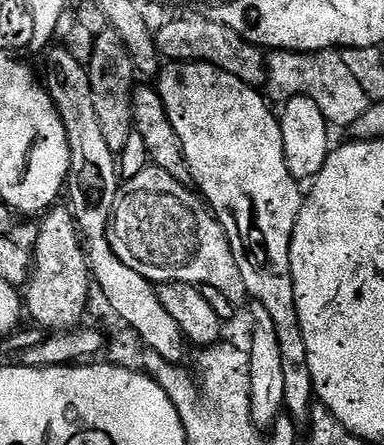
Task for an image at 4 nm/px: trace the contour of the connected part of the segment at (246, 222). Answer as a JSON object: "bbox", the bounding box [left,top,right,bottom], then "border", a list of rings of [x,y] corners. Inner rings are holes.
{"bbox":[158,62,316,421],"border":[[[172,62],[159,73],[159,80],[158,91],[166,106],[166,114],[170,114],[174,131],[178,133],[178,138],[182,138],[182,150],[190,166],[191,181],[215,214],[216,220],[224,227],[234,250],[234,262],[238,262],[238,271],[242,274],[242,282],[246,282],[249,297],[261,304],[269,312],[270,318],[274,318],[274,330],[278,330],[278,342],[282,345],[282,374],[286,378],[284,412],[292,415],[289,417],[293,421],[307,421],[312,415],[316,391],[310,378],[306,338],[302,338],[302,326],[298,322],[294,278],[290,270],[290,242],[300,213],[302,188],[287,168],[277,113],[268,109],[267,102],[260,97],[261,93],[257,89],[212,64]]]}

